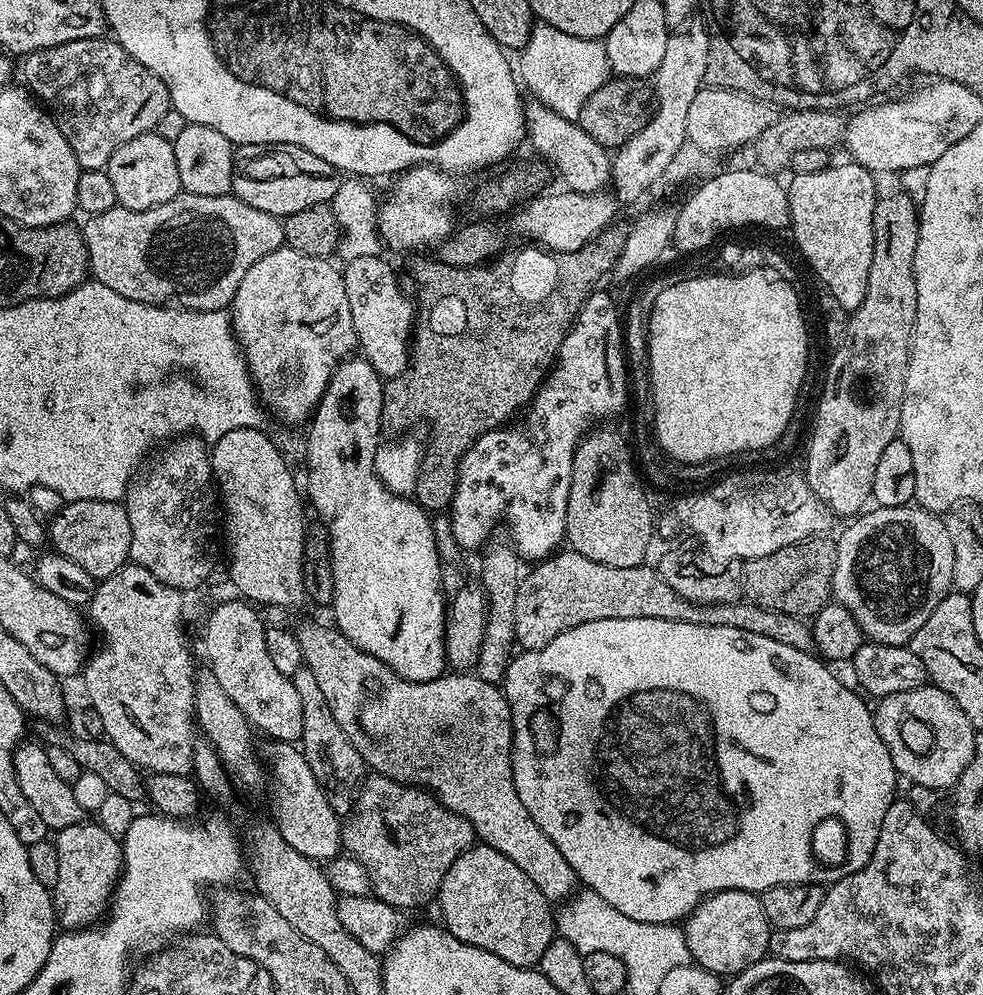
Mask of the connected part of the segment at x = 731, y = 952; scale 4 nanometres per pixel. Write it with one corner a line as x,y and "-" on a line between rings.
722,890
715,892
698,905
683,921
682,931
686,938
686,946
690,950
693,961
707,972
721,978
731,978
737,972
754,966
769,955
768,943
773,929
770,927
766,914
762,910
760,896
746,890

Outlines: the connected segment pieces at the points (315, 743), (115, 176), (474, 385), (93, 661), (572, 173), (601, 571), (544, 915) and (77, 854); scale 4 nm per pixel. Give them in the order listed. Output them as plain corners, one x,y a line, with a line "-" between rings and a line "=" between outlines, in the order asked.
301,666
292,675
294,690
298,690
298,698
302,701
302,734
298,744
304,753
306,762
310,762
310,770
319,778
324,785
324,793
328,795
330,806
334,806
336,815
344,818
351,813
358,791
357,785
365,779
366,765
362,754
354,750
354,742
342,734
342,726
330,714
330,706
326,703
326,697
314,673
310,669
=
155,130
130,138
114,150
106,169
119,207
130,210
146,210
170,198
180,195
182,189
178,178
178,162
174,162
172,142
162,138
=
620,223
607,224
594,239
588,240
586,246
582,246
582,250
577,252
549,252
547,248
539,246
524,246
521,252
506,253
507,251
505,251
503,254
497,255
491,262
476,264
473,268
459,268
458,266
443,264
439,258
427,260
429,257
424,254
416,254
409,259
412,261
408,264
408,272
412,275
413,282
416,283
416,296
414,292
414,335
410,341
410,355
406,370
400,376
396,376
385,383
380,427
387,431
389,428
392,432
400,432
396,434
407,433
412,430
415,424
424,424
427,420
429,426
432,427
432,441
426,444
424,457
420,459
420,469
418,470
414,493
416,503
425,512
435,514
435,512
442,511
443,508
444,511
451,509
452,499
456,493
456,467
460,465
460,459
466,454
466,450
470,450
472,443
482,434
493,432
495,428
505,427
515,417
512,415
520,407
523,409
536,395
540,385
544,382
545,376
552,371
556,358
560,354
562,342
566,338
566,334
572,329
576,315
582,310
582,306
588,300
588,297
597,291
599,284
596,283
604,275
607,277
611,273
616,260
622,254
622,246
626,246
629,225
=
131,562
119,568
114,574
110,574
106,579
99,581
95,585
96,593
92,596
92,601
88,604
88,616
92,619
92,624
98,631
104,635
104,641
100,644
100,649
93,656
89,655
82,665
82,677
84,676
84,688
88,691
87,703
92,705
102,718
105,727
104,735
114,746
118,746
118,750
122,750
122,754
126,754
126,758
130,758
130,762
145,773
151,774
182,774
189,775
192,770
192,759
194,758
194,750
198,743
198,725
196,723
196,707
194,706
194,698
196,697
196,674
198,664
192,661
192,652
188,649
188,640
184,637
184,596
185,593
178,588
171,588
162,582
158,582
158,578
154,578
154,574
150,574
150,570
146,570
142,566
=
529,99
524,105
524,131
526,133
527,143
532,143
532,148
537,157
546,161
549,165
554,166
560,171
560,176
564,179
563,187
573,194
579,192
596,192
592,194
600,194
603,188
612,179
612,156
609,149
604,148
598,142
594,142
594,138
590,138
590,134
586,134
586,130
582,130
582,126
575,120
567,120
562,118
562,114
554,114
554,110
550,110
550,106
546,106
542,102
=
571,550
557,551
539,561
525,571
518,586
518,598
514,598
514,630
517,645
521,649
533,652
554,642
558,634
574,626
582,626
582,622
598,622
606,618
666,618
670,622
694,622
698,626
734,626
734,630
746,630
746,634
762,634
762,638
774,638
774,642
794,646
794,650
803,652
812,652
816,647
812,637
812,625
807,619
790,614
778,614
774,610
766,610
757,604
740,600
729,604
699,604
678,594
678,590
674,590
674,586
670,586
670,582
662,578
655,567
648,567
644,564
629,568
602,566
602,562
590,562
590,558
=
479,842
446,870
438,893
439,904
447,932
470,946
498,954
510,966
535,969
546,946
557,935
554,908
542,890
506,854
498,854
498,850
=
81,822
59,829
54,843
58,850
58,882
51,888
52,905
56,907
56,923
61,929
75,930
99,921
105,915
112,893
124,871
124,849
114,834
102,830
95,822

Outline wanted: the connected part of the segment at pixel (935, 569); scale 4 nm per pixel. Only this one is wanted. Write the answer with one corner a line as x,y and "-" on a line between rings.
909,506
906,508
881,508
873,507
873,512
865,511
857,515
851,521
852,524
840,536
840,541
835,541
836,561
834,562
834,574
832,575
832,595
831,599
838,604
844,604
850,614
854,614
854,622
864,631
865,637
873,644
885,644
886,646
908,646
911,645
914,634
922,630
922,625
930,614
934,614
934,606
942,602
948,593
953,591
952,579
954,578
954,542
952,541
951,530
947,523
935,512
927,512
925,508
919,506

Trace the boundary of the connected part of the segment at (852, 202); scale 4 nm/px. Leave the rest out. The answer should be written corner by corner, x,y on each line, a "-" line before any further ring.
833,163
822,170
814,170
814,174
795,174
791,177
792,181
787,181
786,187
788,190
788,205
790,206
790,218
788,219
790,233
792,232
793,238
796,239
796,244
800,247
800,252
804,255
805,262
808,263
806,264
807,267
828,288
834,300
841,304
845,313
851,314
855,308
862,306
862,298
866,298
866,278
870,278
870,258
874,258
874,210
876,209
878,191
876,192
877,177
873,173
858,163
847,163

